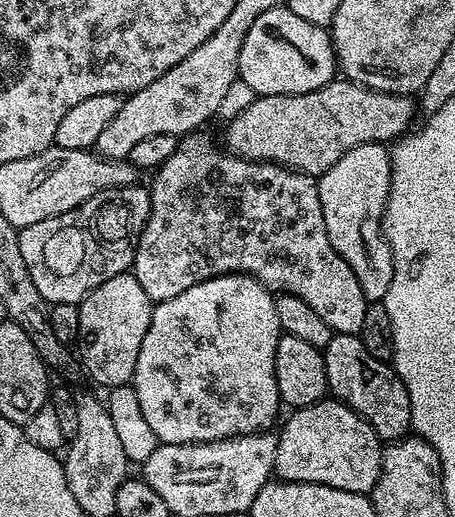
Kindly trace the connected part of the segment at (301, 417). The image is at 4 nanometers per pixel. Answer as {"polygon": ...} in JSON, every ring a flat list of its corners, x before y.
{"polygon":[[322,399,313,405,292,410,285,426,277,433,274,474,280,480,295,483,315,483,327,487,339,487,339,491,372,494,381,470,383,442,375,435,371,423,364,421,351,407,336,399]]}

